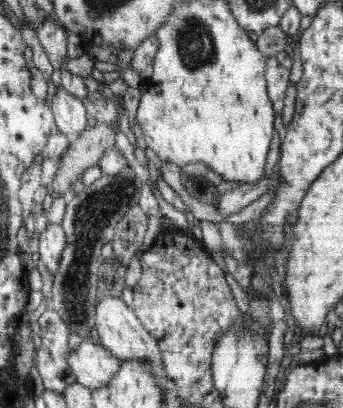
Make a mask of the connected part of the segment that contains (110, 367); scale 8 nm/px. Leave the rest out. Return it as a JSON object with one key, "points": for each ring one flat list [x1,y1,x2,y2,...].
{"points":[[91,337,79,339,76,350,69,350,67,361,76,382,90,391,107,386,119,370,119,359,101,343,93,343]]}

